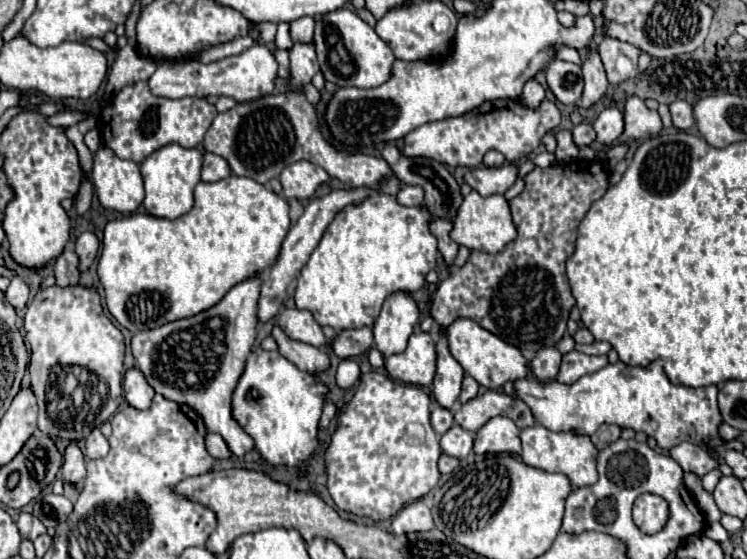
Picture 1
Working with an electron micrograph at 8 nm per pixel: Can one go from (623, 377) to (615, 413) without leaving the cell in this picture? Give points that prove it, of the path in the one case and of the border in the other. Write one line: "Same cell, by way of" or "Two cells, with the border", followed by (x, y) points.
Same cell, by way of (617, 411)

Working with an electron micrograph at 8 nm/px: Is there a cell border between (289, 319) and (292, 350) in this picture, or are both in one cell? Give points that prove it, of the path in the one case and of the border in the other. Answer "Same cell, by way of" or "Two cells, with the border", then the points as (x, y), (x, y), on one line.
Two cells, with the border (276, 321), (290, 339), (325, 349)

